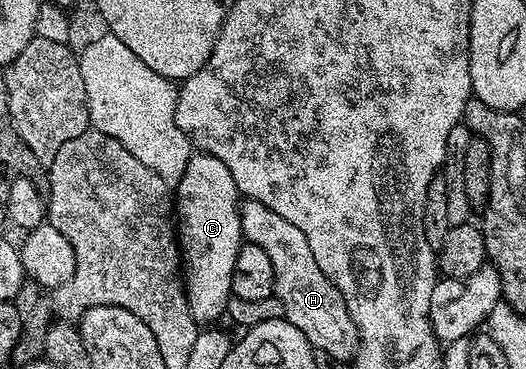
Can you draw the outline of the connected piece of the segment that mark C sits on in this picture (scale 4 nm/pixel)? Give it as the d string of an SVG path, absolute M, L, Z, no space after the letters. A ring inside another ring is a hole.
M196 151L185 166L178 184L173 188L173 216L177 221L177 239L181 253L181 271L183 288L187 292L189 314L193 314L195 323L200 326L211 326L219 319L224 319L227 304L231 301L231 283L233 282L233 262L237 262L237 250L245 243L241 230L239 205L241 194L229 174L229 166L208 152Z

